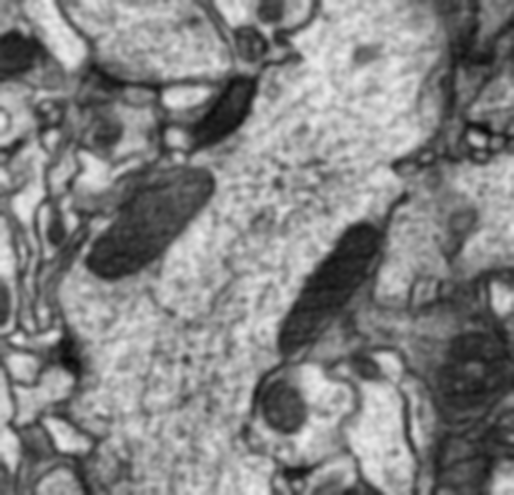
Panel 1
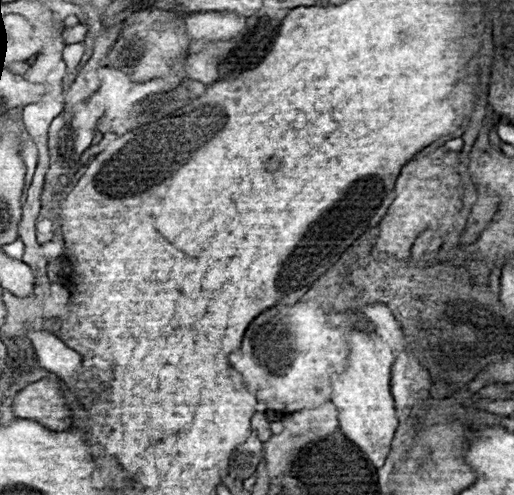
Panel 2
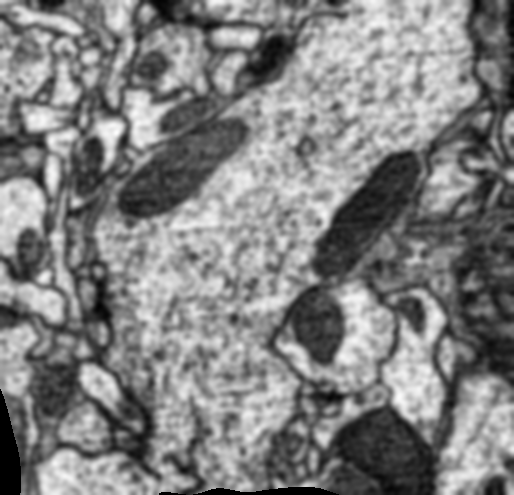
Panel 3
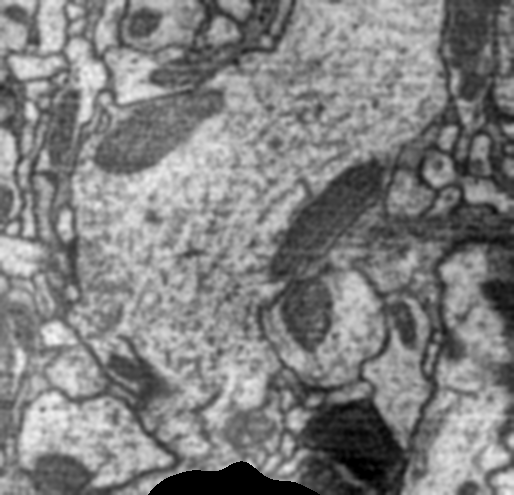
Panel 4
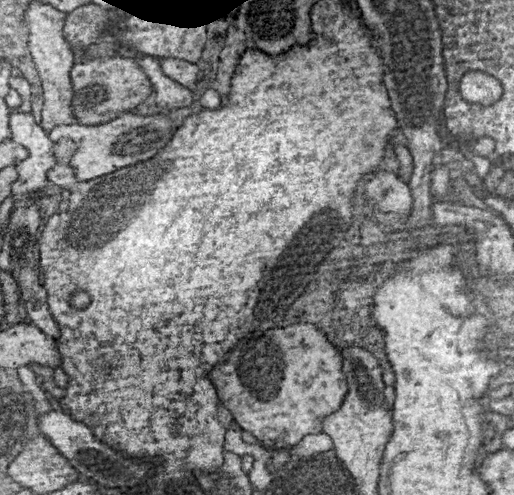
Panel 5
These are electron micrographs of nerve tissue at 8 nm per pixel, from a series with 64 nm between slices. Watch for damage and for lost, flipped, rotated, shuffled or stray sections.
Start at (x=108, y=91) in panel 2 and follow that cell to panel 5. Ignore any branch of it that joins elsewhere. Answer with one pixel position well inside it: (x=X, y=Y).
(x=103, y=149)

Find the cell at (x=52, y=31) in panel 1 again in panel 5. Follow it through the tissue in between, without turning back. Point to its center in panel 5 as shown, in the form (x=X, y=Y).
(x=53, y=55)

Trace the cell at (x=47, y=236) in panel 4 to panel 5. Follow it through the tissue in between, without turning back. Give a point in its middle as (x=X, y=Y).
(x=9, y=288)

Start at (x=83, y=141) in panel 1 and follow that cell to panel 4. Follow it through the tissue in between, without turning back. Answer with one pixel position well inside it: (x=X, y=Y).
(x=169, y=15)

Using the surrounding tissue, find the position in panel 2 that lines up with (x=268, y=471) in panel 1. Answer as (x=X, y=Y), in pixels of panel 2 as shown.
(x=248, y=410)

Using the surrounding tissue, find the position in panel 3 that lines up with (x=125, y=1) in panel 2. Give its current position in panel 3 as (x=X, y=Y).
(x=138, y=20)

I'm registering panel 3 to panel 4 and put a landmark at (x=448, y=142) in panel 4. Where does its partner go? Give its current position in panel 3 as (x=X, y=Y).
(x=479, y=127)

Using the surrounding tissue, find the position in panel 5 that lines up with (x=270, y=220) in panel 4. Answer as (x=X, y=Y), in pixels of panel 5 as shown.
(x=242, y=276)

